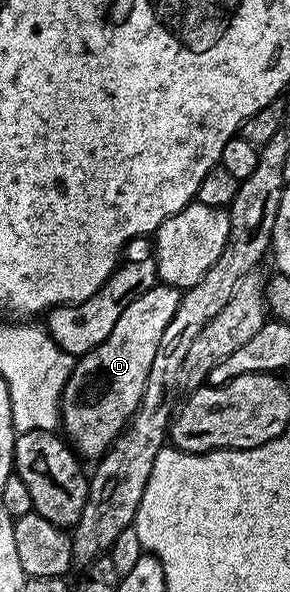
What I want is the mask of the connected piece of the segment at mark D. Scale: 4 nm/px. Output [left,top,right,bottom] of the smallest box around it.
[60,283,181,457]

